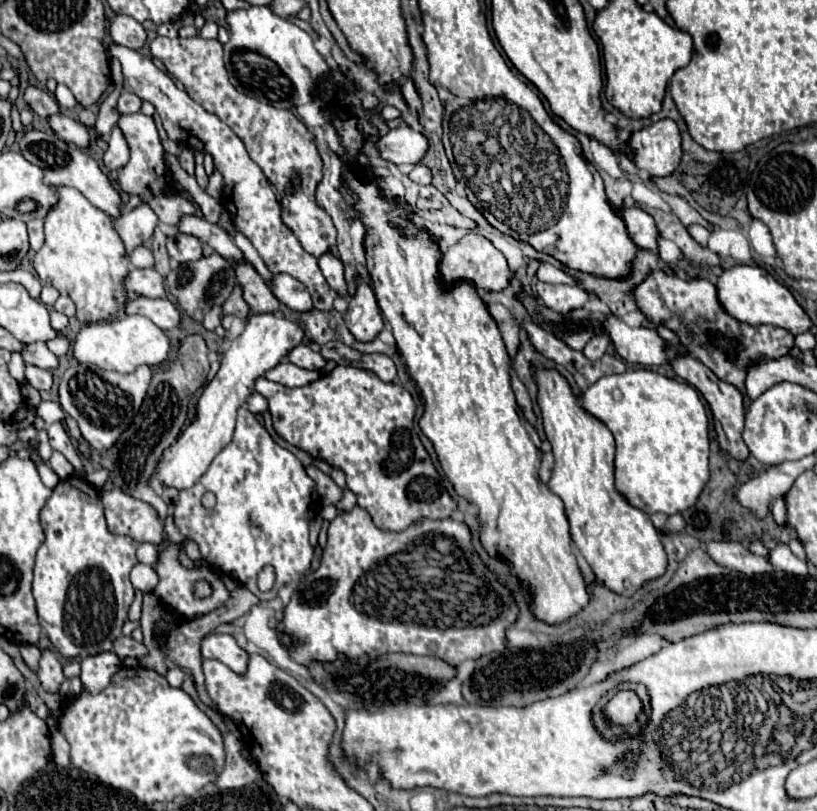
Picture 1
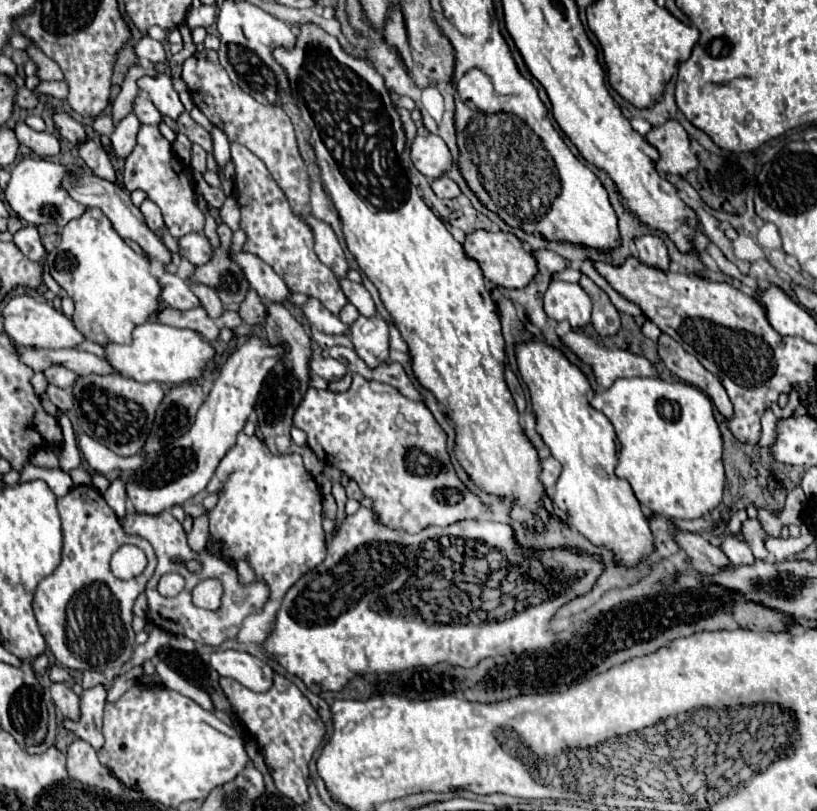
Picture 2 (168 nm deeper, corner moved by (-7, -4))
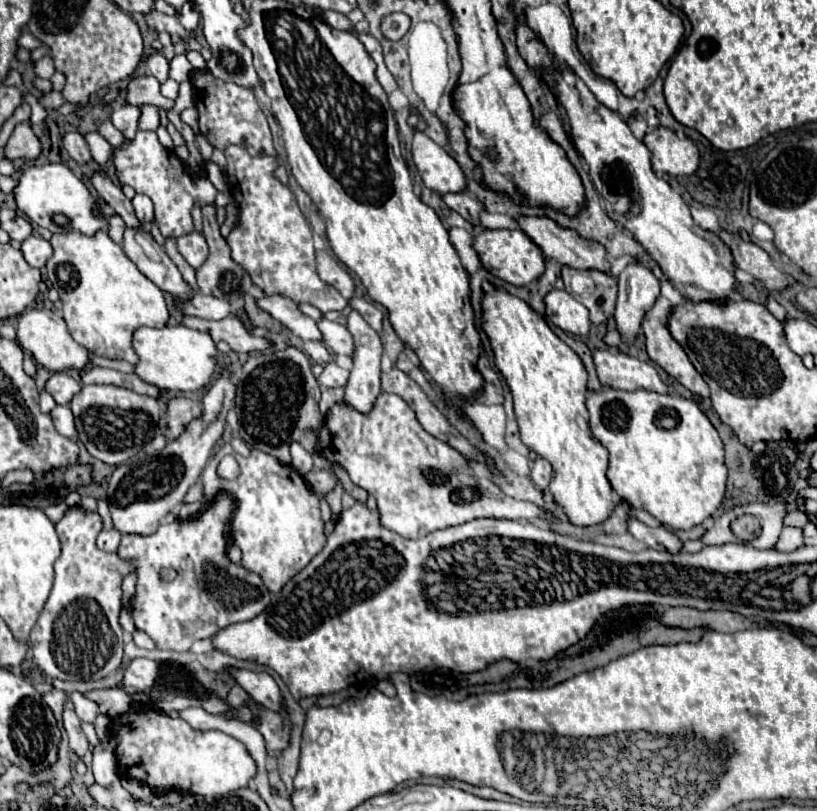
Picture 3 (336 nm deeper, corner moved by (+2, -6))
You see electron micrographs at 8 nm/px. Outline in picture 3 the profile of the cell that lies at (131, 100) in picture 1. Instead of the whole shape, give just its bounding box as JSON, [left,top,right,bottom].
[138,106,160,130]

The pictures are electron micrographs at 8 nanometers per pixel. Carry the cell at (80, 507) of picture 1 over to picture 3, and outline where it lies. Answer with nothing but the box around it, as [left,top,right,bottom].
[30,506,136,680]

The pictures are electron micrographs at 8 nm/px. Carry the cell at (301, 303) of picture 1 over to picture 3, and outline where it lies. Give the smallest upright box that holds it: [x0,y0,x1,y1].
[318,318,354,356]

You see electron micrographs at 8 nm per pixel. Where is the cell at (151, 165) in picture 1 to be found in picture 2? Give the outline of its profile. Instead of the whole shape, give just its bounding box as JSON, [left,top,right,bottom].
[123,126,205,238]

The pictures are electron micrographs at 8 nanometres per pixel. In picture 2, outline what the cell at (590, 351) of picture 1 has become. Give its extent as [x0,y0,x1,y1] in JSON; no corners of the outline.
[579,276,621,336]

